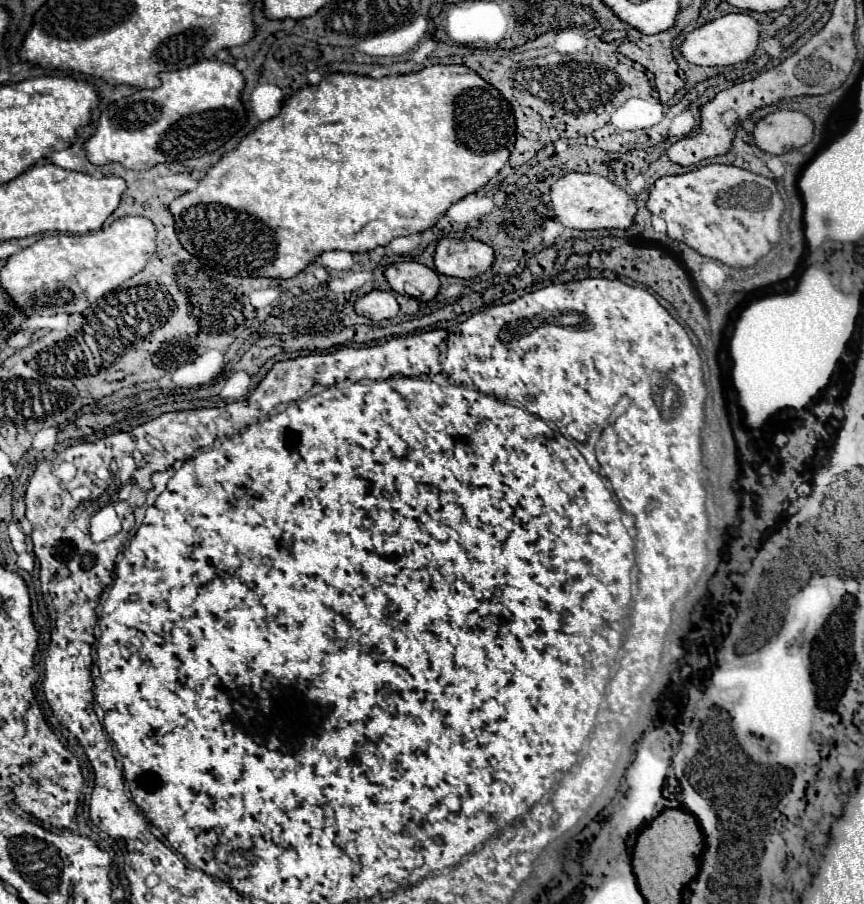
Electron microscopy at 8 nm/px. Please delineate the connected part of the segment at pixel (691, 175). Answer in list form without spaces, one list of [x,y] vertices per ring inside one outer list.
[[[711,163],[699,169],[687,171],[683,175],[667,175],[657,179],[649,191],[647,207],[653,215],[659,215],[667,223],[667,235],[671,239],[683,241],[695,251],[699,251],[701,255],[719,259],[725,265],[747,267],[747,265],[755,265],[763,255],[769,253],[769,247],[773,247],[779,241],[781,237],[779,221],[781,221],[785,203],[771,179],[739,169],[735,165]]]

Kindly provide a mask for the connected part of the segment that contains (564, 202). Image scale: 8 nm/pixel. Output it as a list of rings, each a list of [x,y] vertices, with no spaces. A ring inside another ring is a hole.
[[[571,171],[551,185],[551,203],[559,221],[565,227],[579,231],[627,229],[633,221],[633,215],[637,213],[635,199],[625,189],[611,183],[607,177],[593,173],[579,173],[579,171]]]

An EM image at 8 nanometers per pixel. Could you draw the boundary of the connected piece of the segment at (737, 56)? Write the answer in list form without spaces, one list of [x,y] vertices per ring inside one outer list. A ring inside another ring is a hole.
[[[729,13],[693,29],[679,45],[679,51],[693,65],[701,67],[735,65],[747,61],[755,53],[757,43],[759,43],[759,23],[747,13]]]

